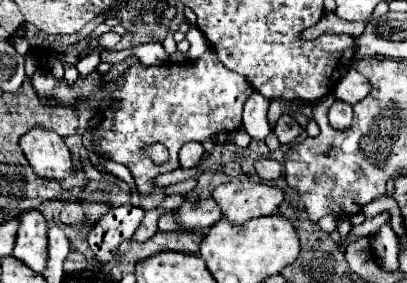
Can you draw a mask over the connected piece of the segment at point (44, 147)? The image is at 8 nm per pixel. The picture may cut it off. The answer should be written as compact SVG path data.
M34 127L20 139L20 147L34 173L44 179L66 179L74 173L74 163L64 139L48 129Z

